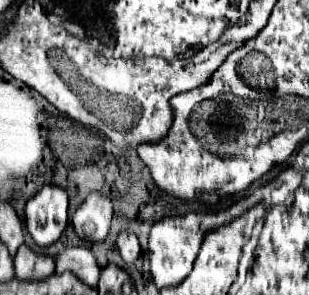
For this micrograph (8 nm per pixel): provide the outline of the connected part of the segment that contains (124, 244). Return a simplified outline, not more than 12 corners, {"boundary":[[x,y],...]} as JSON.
{"boundary":[[120,232],[116,248],[126,264],[140,256],[136,234]]}

